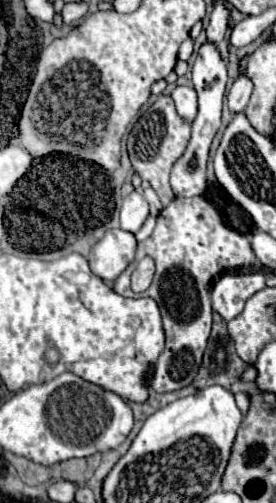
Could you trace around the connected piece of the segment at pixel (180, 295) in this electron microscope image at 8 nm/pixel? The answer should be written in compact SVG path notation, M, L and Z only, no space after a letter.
M175 198L157 216L153 234L139 242L137 256L151 256L157 264L151 286L141 292L159 304L165 328L165 350L155 362L151 386L155 392L173 392L189 386L201 366L211 332L211 280L227 268L251 266L257 262L251 247L252 234L243 234L225 224L219 212L203 198Z

